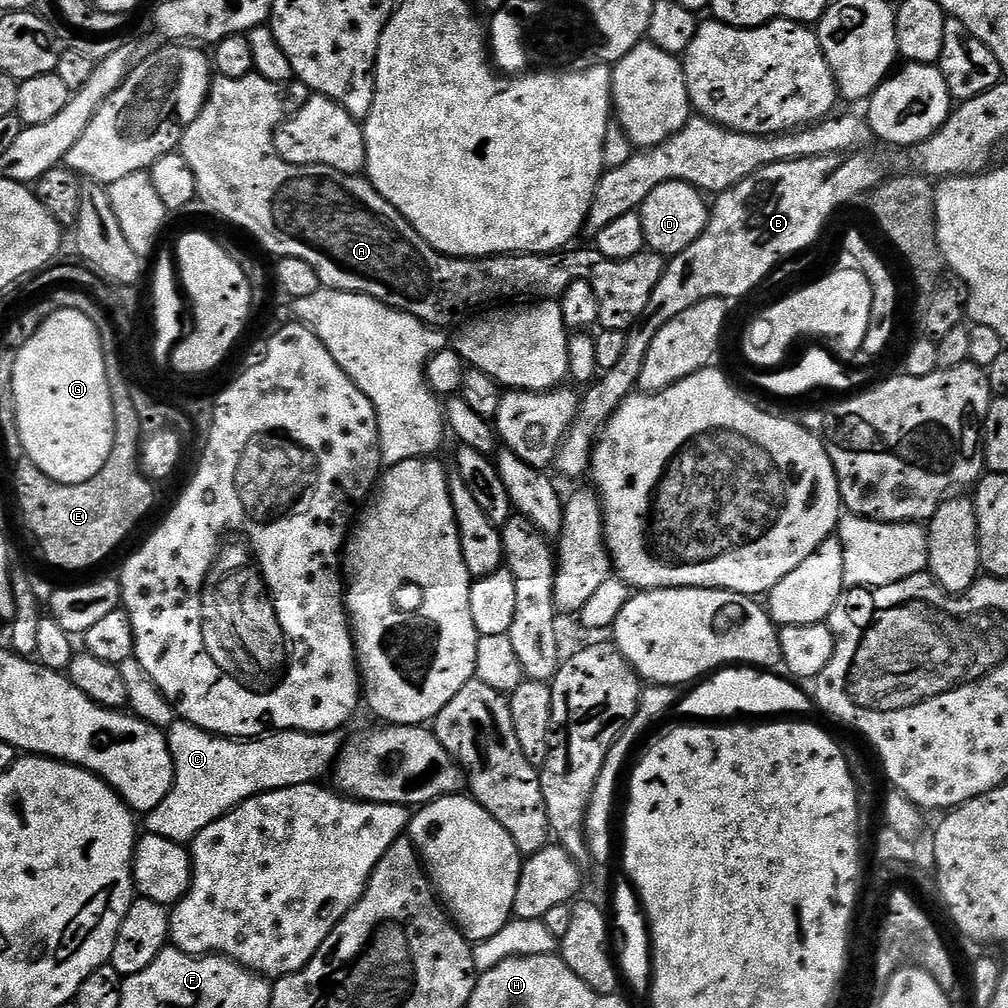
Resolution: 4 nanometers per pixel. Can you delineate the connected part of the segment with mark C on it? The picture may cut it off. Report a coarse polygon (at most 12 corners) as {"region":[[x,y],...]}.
{"region":[[166,730],[170,794],[147,831],[187,845],[264,792],[313,783],[339,733]]}

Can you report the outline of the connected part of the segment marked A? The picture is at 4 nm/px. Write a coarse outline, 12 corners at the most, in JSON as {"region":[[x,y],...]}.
{"region":[[217,75],[178,149],[196,195],[323,287],[448,330],[585,280],[646,310],[651,250],[446,256],[363,175],[276,152],[281,85]]}

